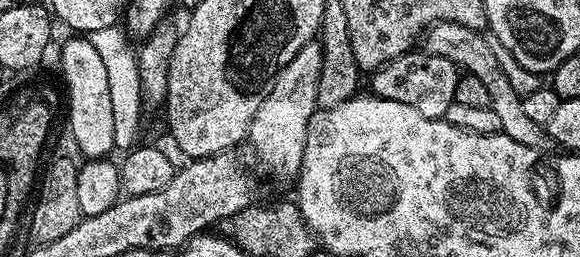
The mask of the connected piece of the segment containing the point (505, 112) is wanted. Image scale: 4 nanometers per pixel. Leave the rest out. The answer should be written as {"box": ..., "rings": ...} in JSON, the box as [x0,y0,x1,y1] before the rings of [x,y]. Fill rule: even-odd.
{"box":[422,23,550,149],"rings":[[[434,23],[422,36],[422,51],[425,55],[446,57],[446,61],[450,61],[458,69],[463,69],[467,74],[478,77],[478,81],[486,85],[486,90],[490,92],[490,107],[494,109],[494,113],[498,113],[498,118],[502,121],[502,134],[514,141],[522,141],[522,145],[530,145],[537,149],[547,148],[544,147],[550,143],[547,130],[541,124],[530,121],[530,117],[523,111],[522,97],[516,92],[514,85],[510,85],[506,73],[502,73],[498,57],[494,57],[490,50],[488,39],[480,34],[477,28],[467,27],[461,23]]]}

